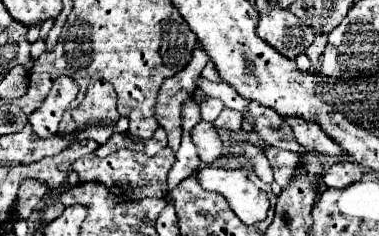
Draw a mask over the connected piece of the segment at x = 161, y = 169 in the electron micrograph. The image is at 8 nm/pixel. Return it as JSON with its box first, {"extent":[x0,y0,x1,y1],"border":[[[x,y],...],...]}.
{"extent":[72,147,174,201],"border":[[[164,147],[158,155],[148,157],[144,153],[132,153],[132,151],[116,151],[104,159],[88,155],[82,157],[78,161],[74,161],[72,169],[80,175],[80,181],[100,181],[102,185],[108,187],[110,193],[130,199],[130,201],[138,201],[144,197],[166,197],[168,193],[168,169],[172,169],[174,165],[174,151],[170,147]]]}

